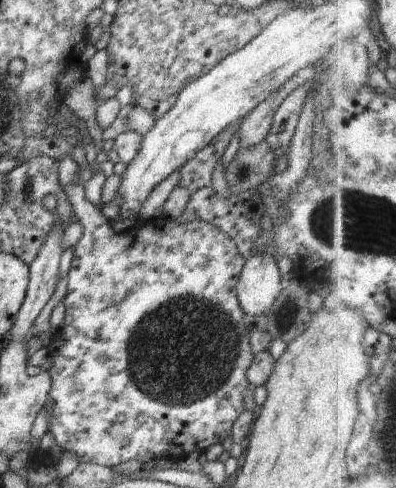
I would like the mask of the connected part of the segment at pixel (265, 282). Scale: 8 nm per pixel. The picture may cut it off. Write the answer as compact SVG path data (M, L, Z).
M267 253L254 254L242 268L236 286L237 301L245 314L267 315L284 286L276 259Z

